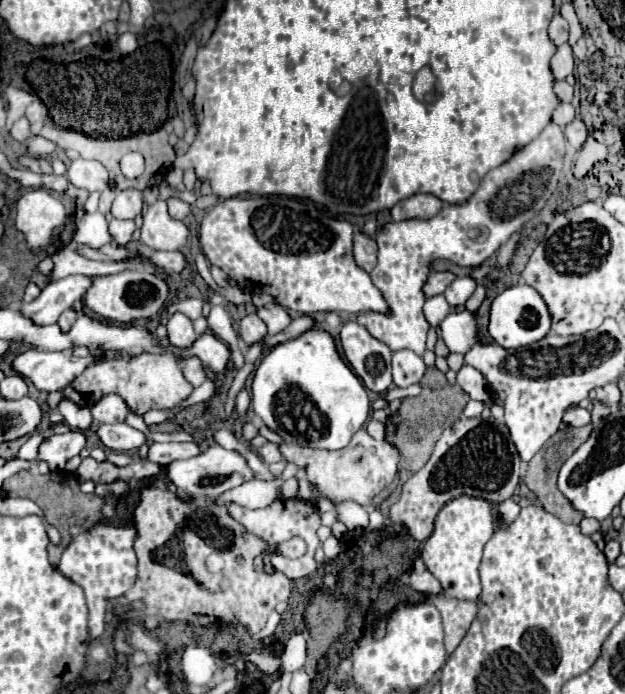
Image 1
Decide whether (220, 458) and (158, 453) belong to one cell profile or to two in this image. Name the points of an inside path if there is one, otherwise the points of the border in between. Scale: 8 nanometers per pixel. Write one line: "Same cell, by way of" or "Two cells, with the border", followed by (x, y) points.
Two cells, with the border (163, 468), (173, 460), (194, 458), (195, 456), (198, 456), (202, 451)

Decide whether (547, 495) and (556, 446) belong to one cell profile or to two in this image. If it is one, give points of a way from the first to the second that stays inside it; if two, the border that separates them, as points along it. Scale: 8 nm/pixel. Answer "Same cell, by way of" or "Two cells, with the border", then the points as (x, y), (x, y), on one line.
Same cell, by way of (551, 471)

